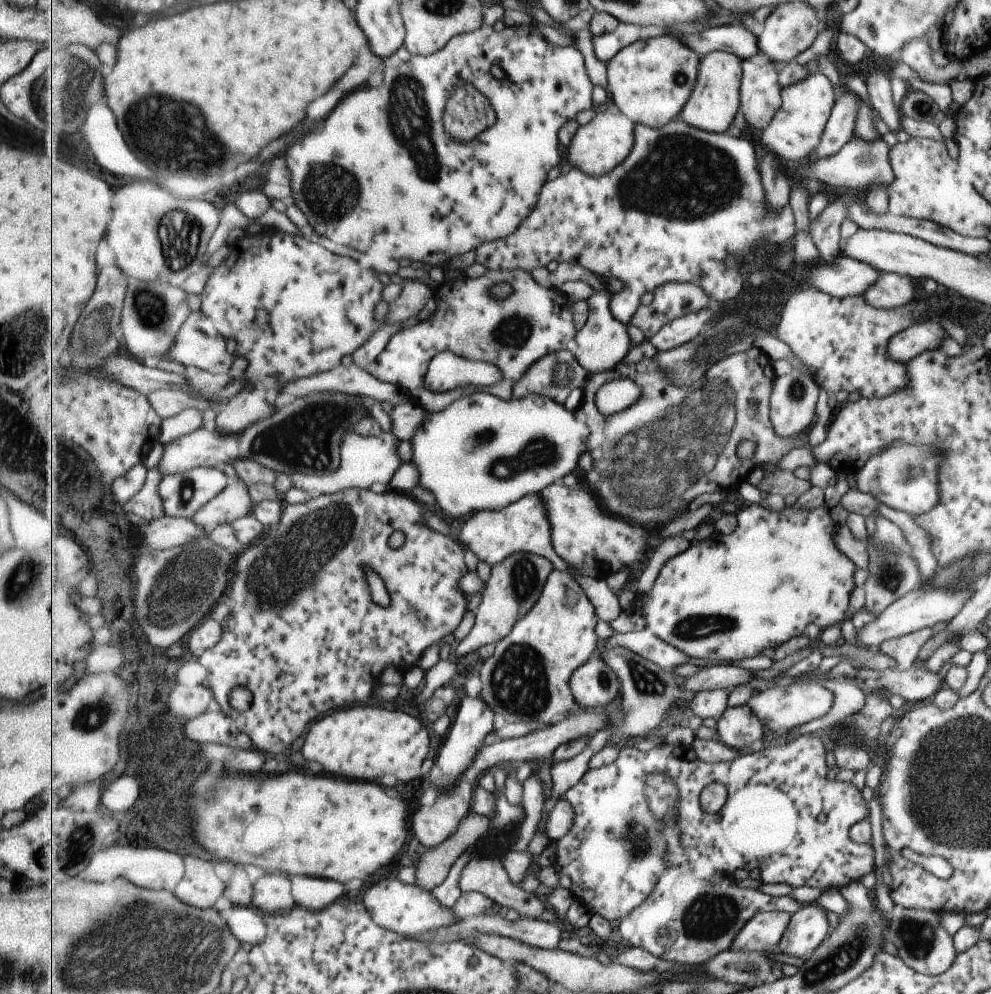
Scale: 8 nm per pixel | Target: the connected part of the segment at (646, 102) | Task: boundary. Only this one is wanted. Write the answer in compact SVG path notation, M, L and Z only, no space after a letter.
M674 35L640 40L608 63L607 90L614 104L637 124L664 128L681 117L689 105L700 75L702 57Z

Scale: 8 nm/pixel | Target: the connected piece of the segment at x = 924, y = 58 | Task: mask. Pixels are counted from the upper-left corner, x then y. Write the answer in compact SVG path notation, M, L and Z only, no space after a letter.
M914 38L902 46L897 60L901 60L910 66L918 74L918 77L930 84L950 84L962 71L960 60L952 59L947 66L936 65L931 57L932 50L929 45L929 38Z

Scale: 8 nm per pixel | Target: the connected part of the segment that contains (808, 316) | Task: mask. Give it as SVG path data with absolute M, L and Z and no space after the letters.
M806 286L786 304L777 332L802 364L814 373L818 387L822 386L832 398L841 390L860 392L865 398L883 398L908 384L906 364L888 358L886 346L890 338L914 322L924 322L926 314L932 314L930 306L922 306L920 316L920 306L909 303L898 309L883 310L870 306L862 295L834 298Z

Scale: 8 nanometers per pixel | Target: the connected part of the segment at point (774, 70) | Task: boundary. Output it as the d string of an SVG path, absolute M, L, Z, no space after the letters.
M762 53L753 58L746 58L743 62L745 63L745 77L742 86L741 109L747 122L764 132L772 125L776 114L783 106L782 67L779 67L770 56Z

